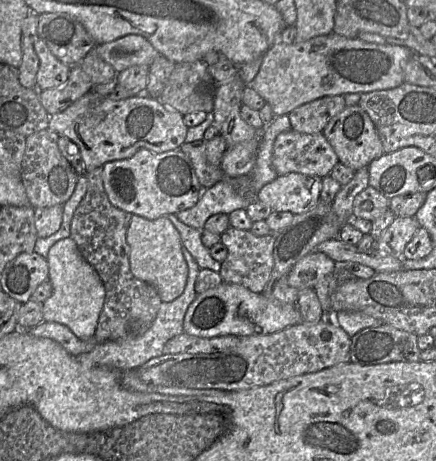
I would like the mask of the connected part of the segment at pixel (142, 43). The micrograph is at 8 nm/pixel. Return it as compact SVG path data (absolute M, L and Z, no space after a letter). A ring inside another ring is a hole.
M129 34L95 47L101 59L110 64L117 73L135 66L150 66L160 54L144 37Z

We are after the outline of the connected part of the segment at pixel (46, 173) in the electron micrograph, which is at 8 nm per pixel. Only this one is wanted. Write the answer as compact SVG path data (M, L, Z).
M46 129L26 138L21 180L30 206L34 209L59 204L64 205L76 188L79 176L71 163L61 154L58 147L59 137L56 132Z

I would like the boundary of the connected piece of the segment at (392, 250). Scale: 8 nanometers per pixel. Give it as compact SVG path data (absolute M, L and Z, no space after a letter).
M395 217L376 241L377 251L383 255L402 258L406 244L412 239L419 227L415 217Z

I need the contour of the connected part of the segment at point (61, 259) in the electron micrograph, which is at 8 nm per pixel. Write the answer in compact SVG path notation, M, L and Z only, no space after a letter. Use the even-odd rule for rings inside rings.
M71 237L57 241L50 248L46 260L49 268L48 281L53 287L53 293L42 303L44 321L67 326L81 340L91 339L105 300L102 280L84 259Z

